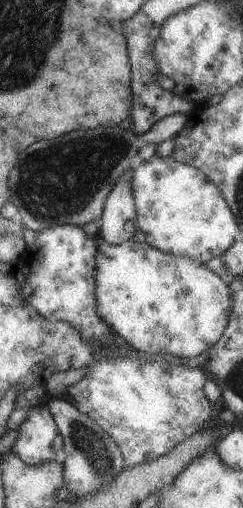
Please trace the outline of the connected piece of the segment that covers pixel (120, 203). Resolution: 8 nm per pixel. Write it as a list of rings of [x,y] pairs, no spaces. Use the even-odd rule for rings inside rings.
[[[128,168],[106,198],[102,217],[98,221],[97,238],[100,242],[119,244],[132,238],[137,231],[131,173],[131,168]]]

